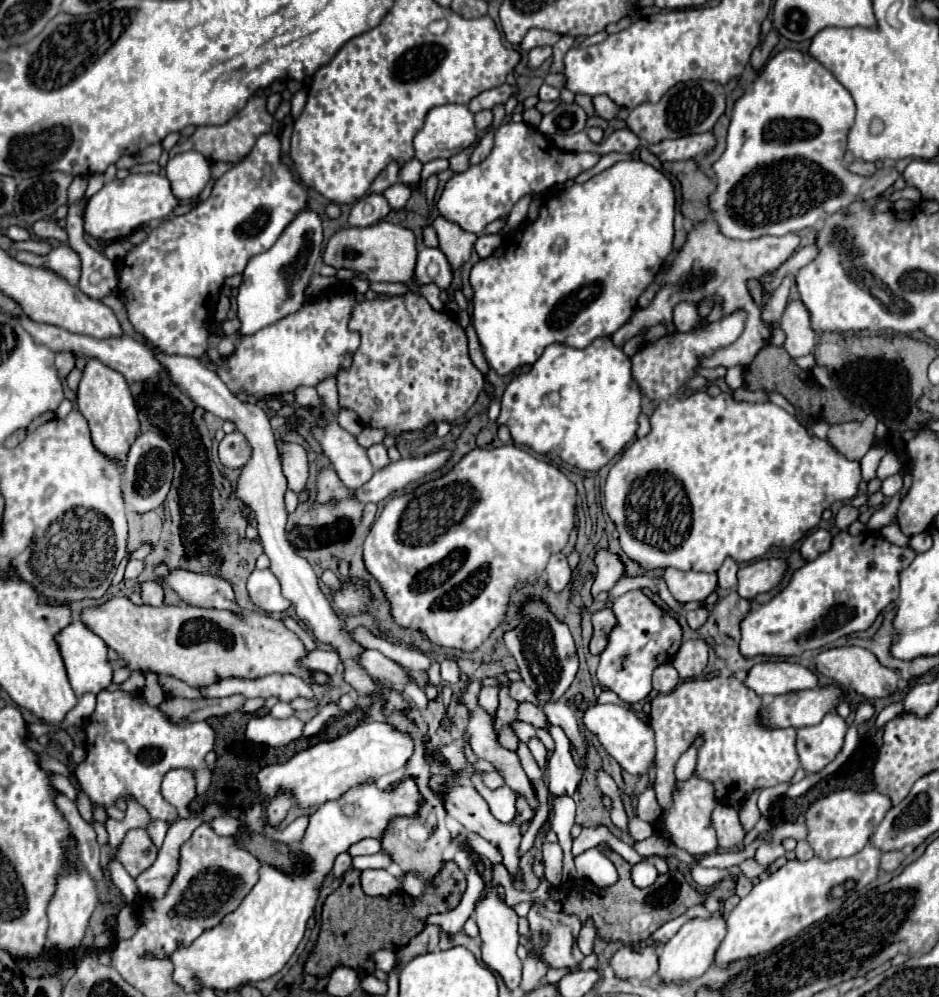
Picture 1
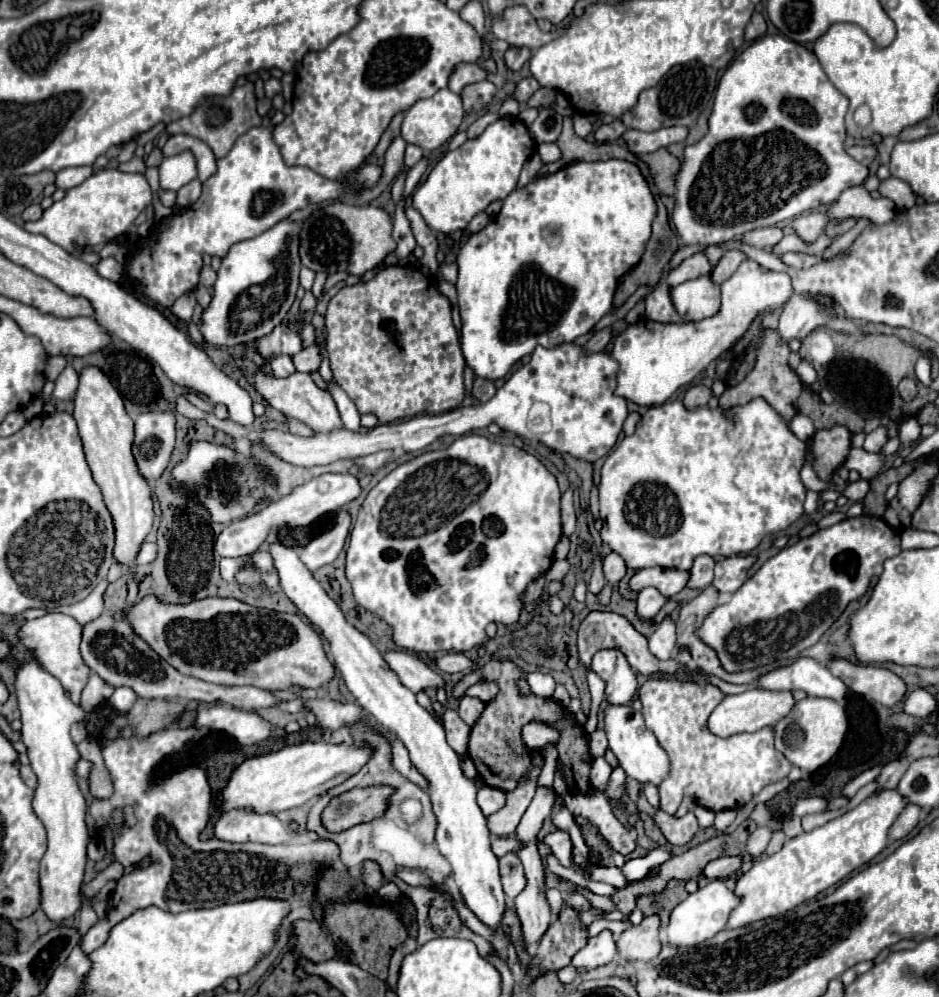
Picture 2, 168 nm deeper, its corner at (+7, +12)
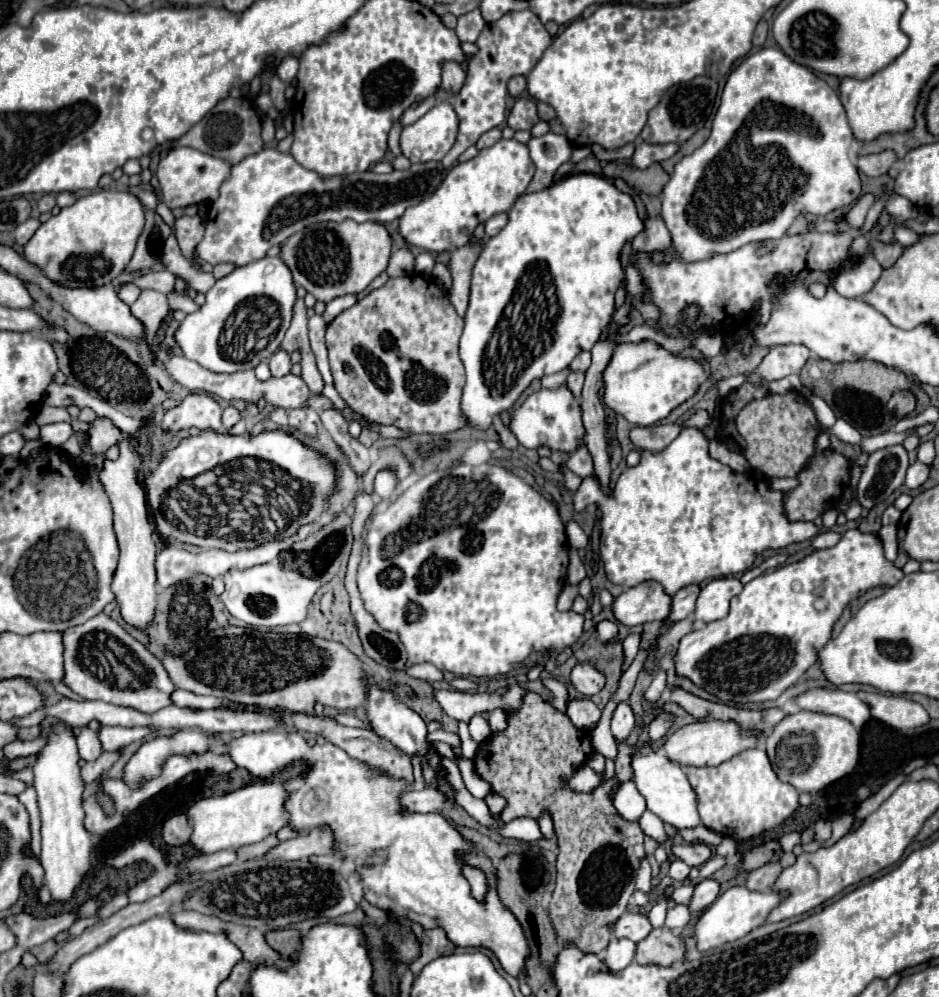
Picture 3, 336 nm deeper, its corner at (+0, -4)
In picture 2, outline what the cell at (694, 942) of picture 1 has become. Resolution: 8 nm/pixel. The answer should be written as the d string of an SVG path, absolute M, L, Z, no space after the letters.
M713 880L697 892L689 894L671 914L671 922L667 926L667 942L671 946L697 946L717 932L721 932L729 920L731 910L739 904L739 896L725 886L723 880Z

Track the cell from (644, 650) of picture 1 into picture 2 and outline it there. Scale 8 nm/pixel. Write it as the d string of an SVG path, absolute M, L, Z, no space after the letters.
M615 648L595 654L593 672L605 682L605 702L619 706L629 704L637 692L637 676L629 662Z

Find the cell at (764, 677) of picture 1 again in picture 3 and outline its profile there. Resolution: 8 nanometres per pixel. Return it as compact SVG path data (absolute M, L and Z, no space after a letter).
M810 688L798 696L792 698L796 706L810 712L822 712L822 714L834 714L840 718L850 720L858 730L868 722L870 710L868 706L852 692L842 690L830 690L830 688Z

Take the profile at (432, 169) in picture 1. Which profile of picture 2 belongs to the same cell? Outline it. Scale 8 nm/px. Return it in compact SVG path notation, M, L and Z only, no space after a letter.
M409 144L409 146L405 148L405 166L411 168L413 164L417 164L417 162L421 160L421 156L423 156L423 150L417 148L417 146L413 146L413 144Z

